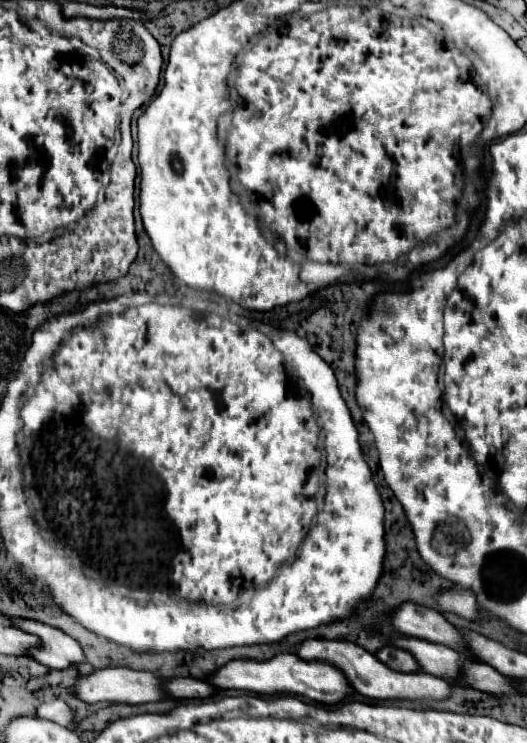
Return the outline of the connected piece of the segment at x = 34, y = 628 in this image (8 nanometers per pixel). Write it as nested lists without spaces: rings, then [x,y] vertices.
[[[13,619],[13,621],[17,627],[37,635],[43,641],[43,649],[37,649],[31,653],[35,661],[51,669],[67,669],[69,665],[85,661],[85,653],[81,645],[69,635],[65,635],[63,631],[55,627],[47,627],[45,623],[39,623],[39,621],[29,621],[29,619]]]

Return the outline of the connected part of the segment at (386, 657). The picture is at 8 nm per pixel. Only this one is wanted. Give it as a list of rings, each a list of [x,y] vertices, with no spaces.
[[[385,647],[377,653],[377,659],[387,663],[387,667],[395,669],[395,671],[401,671],[401,673],[415,673],[415,671],[421,671],[419,663],[415,663],[415,657],[411,657],[411,653],[407,653],[405,649],[399,649],[399,647]]]

